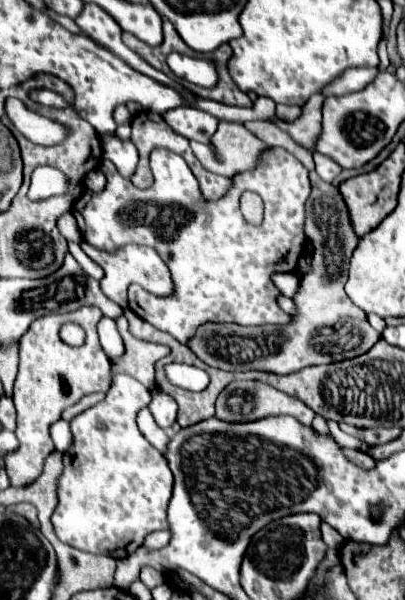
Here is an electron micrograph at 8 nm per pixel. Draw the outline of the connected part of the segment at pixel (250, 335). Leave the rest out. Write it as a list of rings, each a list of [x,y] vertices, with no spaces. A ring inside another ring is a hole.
[[[311,171],[311,189],[313,199],[311,207],[305,207],[305,235],[313,241],[313,255],[311,255],[311,271],[307,271],[297,287],[297,293],[293,297],[293,303],[297,305],[297,313],[291,315],[291,321],[285,325],[237,325],[237,323],[203,323],[197,327],[197,333],[189,339],[189,349],[209,367],[227,369],[227,371],[247,371],[247,369],[261,369],[271,373],[293,373],[309,365],[321,365],[321,363],[335,363],[359,357],[367,353],[373,343],[379,339],[379,333],[369,325],[367,315],[361,307],[353,305],[353,301],[345,295],[343,285],[347,281],[347,265],[353,249],[357,247],[357,235],[353,233],[349,225],[349,213],[343,205],[327,205],[335,201],[335,187],[323,183],[315,171]],[[325,327],[337,329],[351,329],[351,331],[323,331]]]

